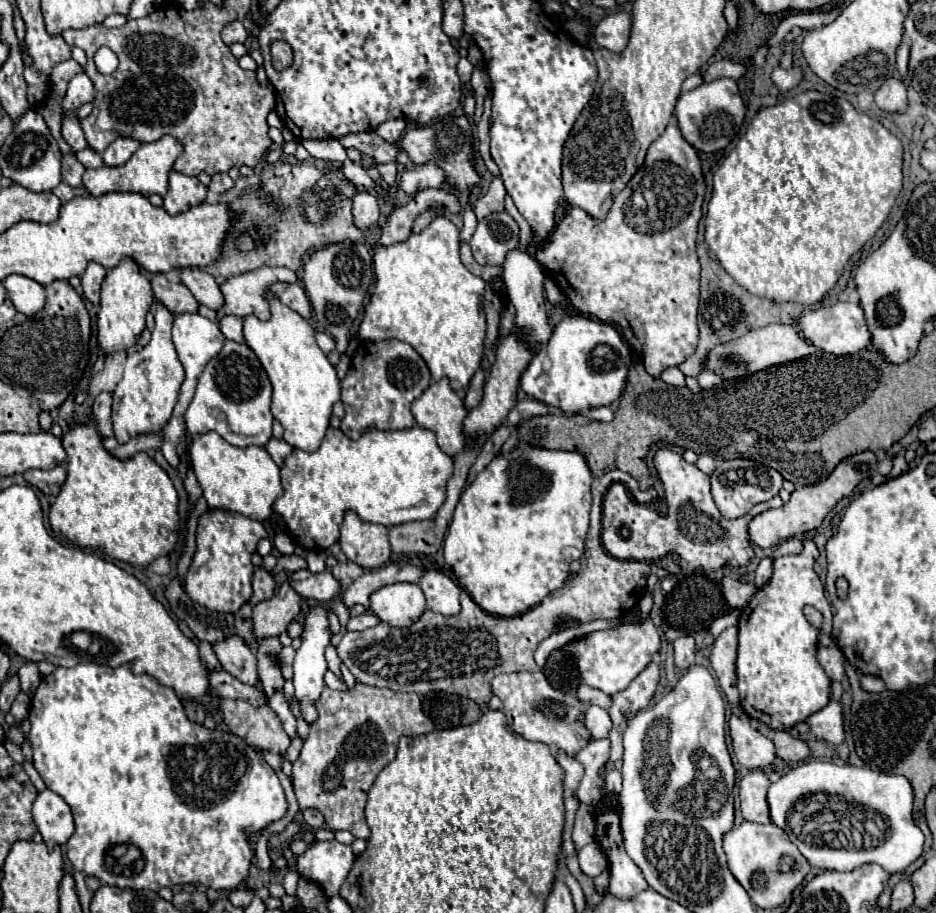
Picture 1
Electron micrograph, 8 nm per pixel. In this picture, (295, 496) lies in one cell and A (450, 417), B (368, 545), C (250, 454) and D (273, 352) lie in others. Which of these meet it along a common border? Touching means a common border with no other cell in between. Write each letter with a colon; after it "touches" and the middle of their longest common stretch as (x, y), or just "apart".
A: touches (435, 438)
B: touches (360, 519)
C: touches (282, 489)
D: touches (314, 450)

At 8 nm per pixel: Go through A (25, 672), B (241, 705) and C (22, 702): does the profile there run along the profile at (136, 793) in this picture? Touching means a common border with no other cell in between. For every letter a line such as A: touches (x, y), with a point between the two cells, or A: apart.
A: touches (37, 687)
B: touches (245, 741)
C: touches (29, 707)

